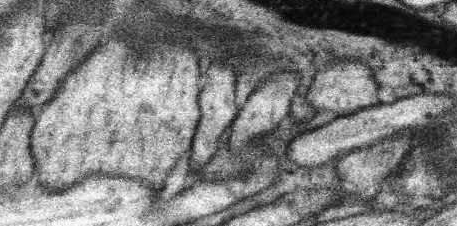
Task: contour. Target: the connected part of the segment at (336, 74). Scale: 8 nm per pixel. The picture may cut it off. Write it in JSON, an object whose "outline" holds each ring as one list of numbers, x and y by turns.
{"outline":[[336,59,334,62,325,63,323,70,317,73,310,84,310,87,305,93,305,101,316,109,316,111,332,111,334,115,350,115,361,107,368,107,372,103,376,103,379,100,378,87,376,87,375,81,373,81,372,72,367,65,360,63,357,59]]}

